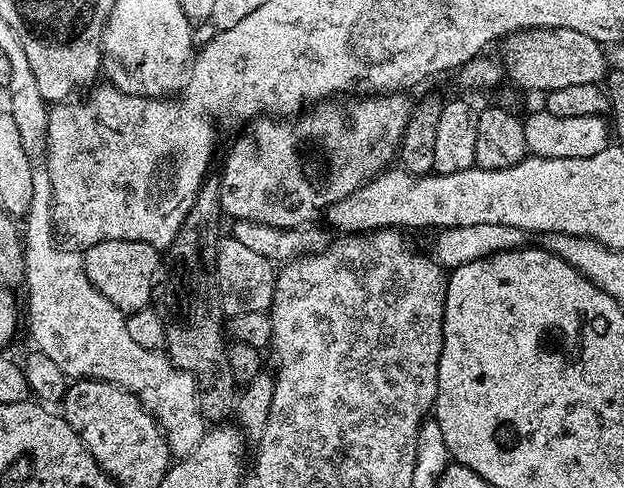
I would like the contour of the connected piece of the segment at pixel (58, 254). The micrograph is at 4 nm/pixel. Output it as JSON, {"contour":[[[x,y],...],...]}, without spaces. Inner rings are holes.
{"contour":[[[36,168],[32,175],[32,201],[25,223],[25,325],[31,328],[34,348],[56,361],[69,379],[108,381],[128,389],[162,427],[172,454],[180,458],[192,453],[205,432],[194,377],[178,369],[166,352],[133,343],[124,313],[89,283],[82,252],[55,245],[57,230],[53,224],[51,180],[46,168]]]}

